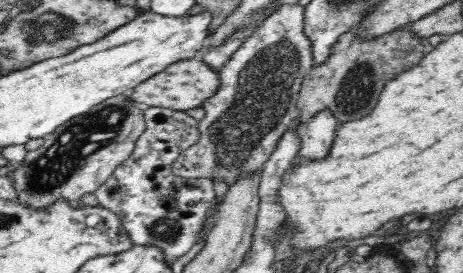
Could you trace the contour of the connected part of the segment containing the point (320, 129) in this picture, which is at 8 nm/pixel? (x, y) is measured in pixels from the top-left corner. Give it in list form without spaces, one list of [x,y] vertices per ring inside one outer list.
[[[323,109],[316,112],[312,119],[304,123],[301,130],[302,147],[300,155],[306,157],[324,157],[328,153],[328,147],[332,145],[332,137],[336,131],[338,118],[332,114],[332,110]]]

